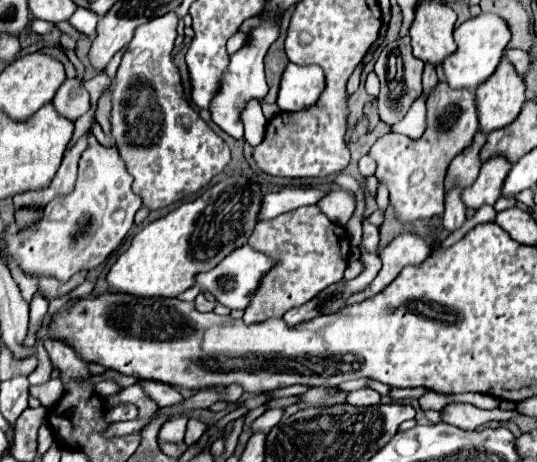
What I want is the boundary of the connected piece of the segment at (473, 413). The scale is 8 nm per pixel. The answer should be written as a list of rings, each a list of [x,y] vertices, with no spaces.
[[[452,403],[442,411],[442,421],[456,425],[464,431],[474,431],[484,423],[490,421],[508,421],[510,417],[521,415],[517,410],[502,411],[499,408],[492,410],[478,409],[474,405],[460,405],[460,403]]]

